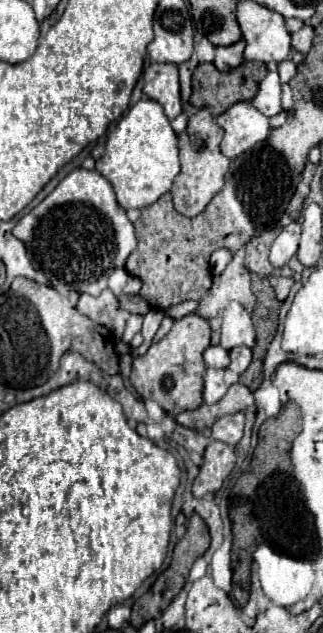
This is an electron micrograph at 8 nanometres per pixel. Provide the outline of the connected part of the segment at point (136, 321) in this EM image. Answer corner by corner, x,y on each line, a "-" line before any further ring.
133,314
127,320
127,326
125,326
125,332
123,332
123,338
121,338
125,344
129,344
131,338
141,330
141,322
143,322
143,316
137,316
137,314

